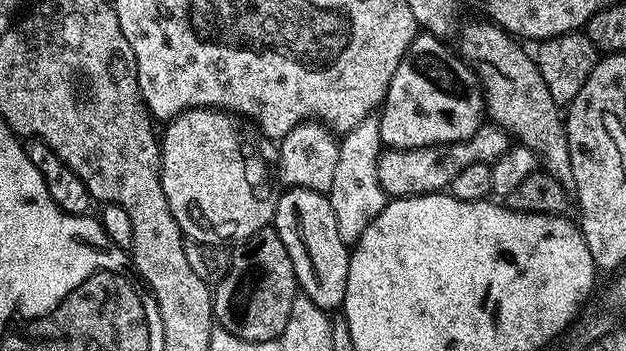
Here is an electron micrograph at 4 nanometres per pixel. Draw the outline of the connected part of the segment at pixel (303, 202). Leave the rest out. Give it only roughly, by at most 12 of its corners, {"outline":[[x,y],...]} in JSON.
{"outline":[[282,190],[271,226],[298,288],[345,301],[350,248],[328,194]]}

